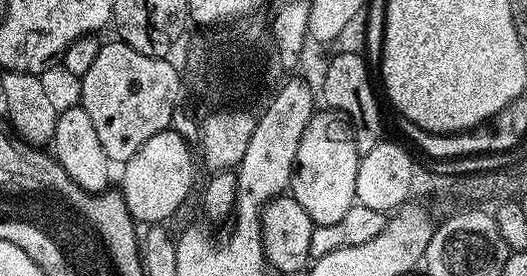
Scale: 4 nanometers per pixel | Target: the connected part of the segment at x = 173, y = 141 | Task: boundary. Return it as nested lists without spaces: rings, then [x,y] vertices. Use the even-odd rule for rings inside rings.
[[[165,130],[154,134],[154,138],[146,138],[138,154],[123,161],[124,173],[120,176],[118,191],[124,196],[133,221],[139,222],[143,216],[160,216],[165,222],[171,221],[190,191],[194,171],[192,152],[187,142],[172,131]]]

